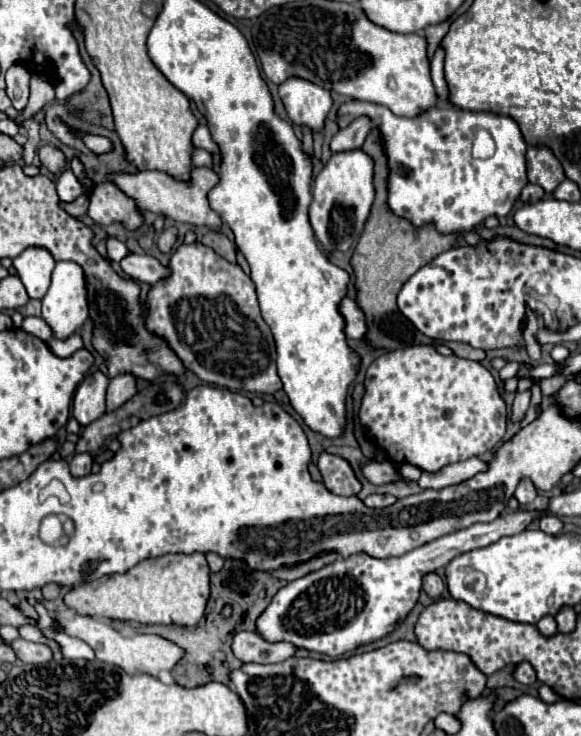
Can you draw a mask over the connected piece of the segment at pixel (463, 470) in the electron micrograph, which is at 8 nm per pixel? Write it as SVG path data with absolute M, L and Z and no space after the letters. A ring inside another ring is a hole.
M469 458L465 462L457 462L457 464L449 464L445 468L441 468L439 472L423 472L421 478L417 480L417 484L425 490L425 488L445 488L445 486L453 486L453 484L461 484L469 478L473 478L477 472L487 470L487 464L481 462L479 458Z

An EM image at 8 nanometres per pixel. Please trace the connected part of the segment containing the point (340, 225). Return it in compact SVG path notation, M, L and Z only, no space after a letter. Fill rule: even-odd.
M363 150L333 154L313 182L313 200L309 206L309 220L319 246L325 252L347 252L363 232L373 198L375 190L371 158Z

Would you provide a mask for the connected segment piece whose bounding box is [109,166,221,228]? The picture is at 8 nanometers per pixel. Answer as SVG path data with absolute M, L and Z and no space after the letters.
M191 168L189 180L175 180L167 172L159 170L139 170L135 174L129 172L113 172L109 178L127 194L131 196L141 210L149 210L155 214L163 214L171 220L193 224L193 226L209 226L209 228L219 228L221 218L217 212L211 210L207 202L207 192L217 184L217 174L211 168Z

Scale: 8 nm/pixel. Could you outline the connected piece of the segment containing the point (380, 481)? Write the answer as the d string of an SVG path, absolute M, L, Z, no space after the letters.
M363 462L361 472L373 486L383 486L401 478L391 462Z

